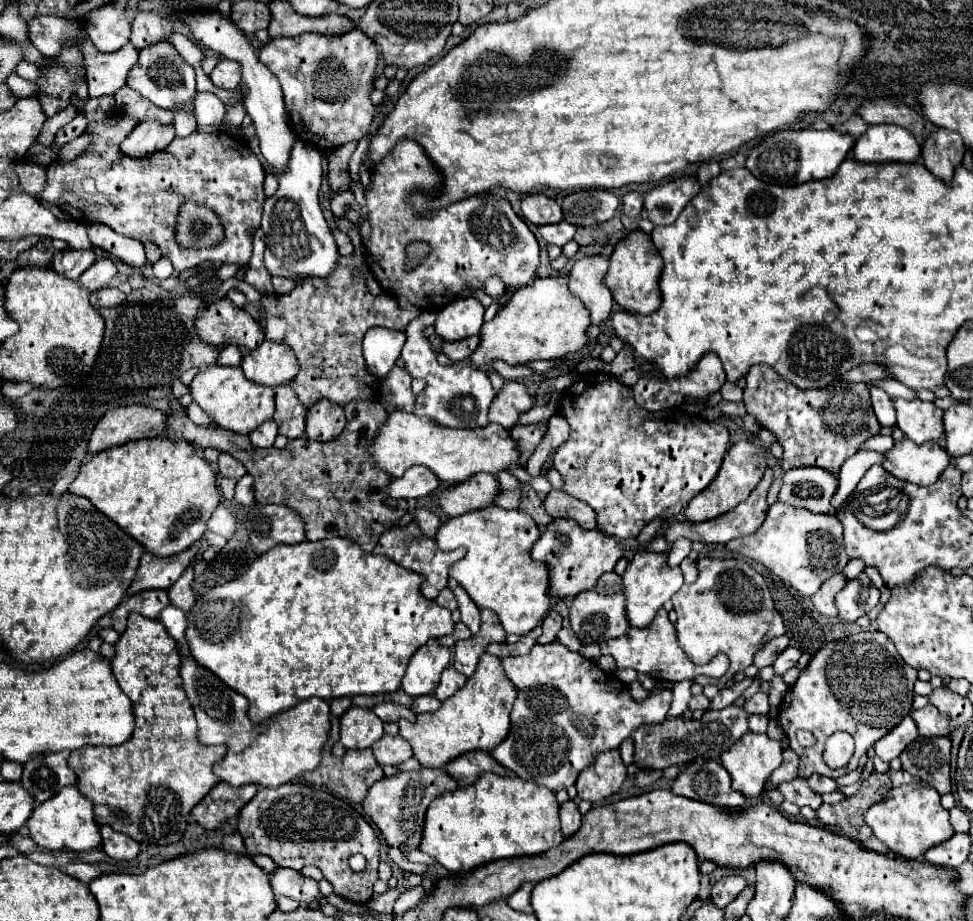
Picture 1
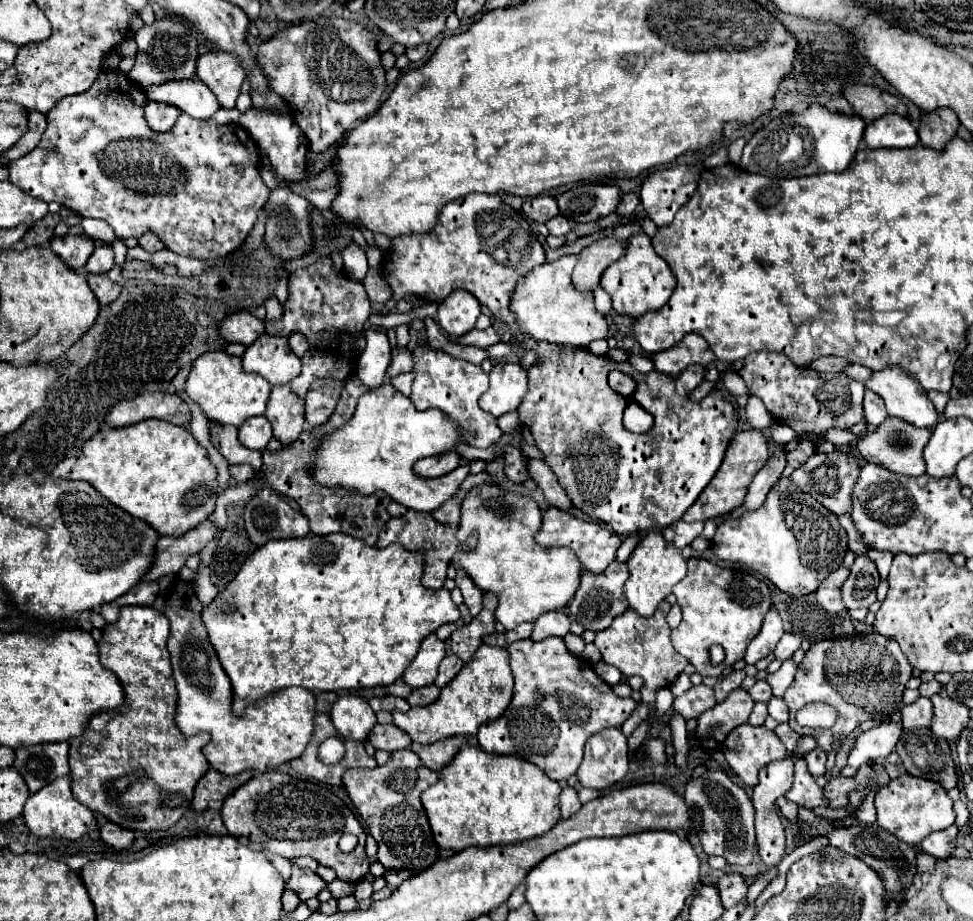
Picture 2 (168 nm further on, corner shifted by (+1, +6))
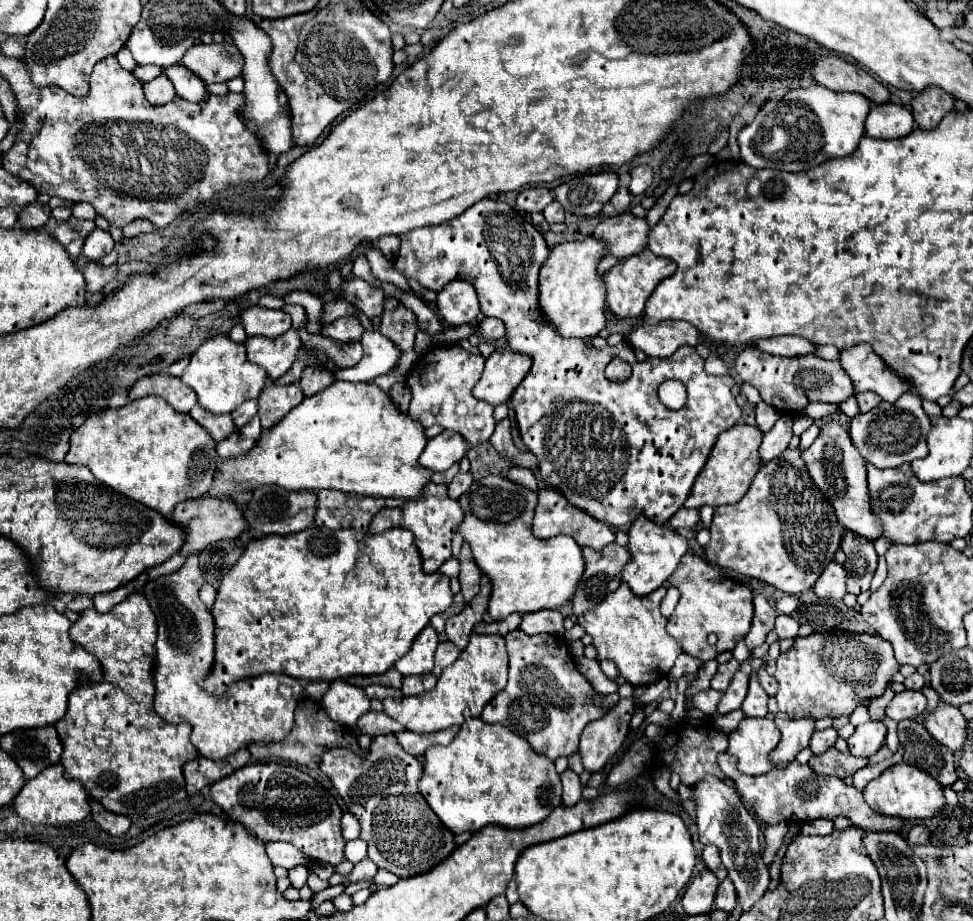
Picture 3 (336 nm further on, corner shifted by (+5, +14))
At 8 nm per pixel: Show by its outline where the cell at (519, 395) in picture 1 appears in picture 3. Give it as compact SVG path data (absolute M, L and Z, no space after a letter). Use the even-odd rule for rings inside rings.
M499 349L485 361L485 371L473 387L473 395L493 407L507 403L531 369L531 359L511 349Z

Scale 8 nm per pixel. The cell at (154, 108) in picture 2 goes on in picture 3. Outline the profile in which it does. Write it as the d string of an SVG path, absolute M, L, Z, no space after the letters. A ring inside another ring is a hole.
M159 75L157 79L145 83L143 91L145 91L145 99L151 105L165 105L165 103L173 101L173 97L175 97L175 89L165 75Z

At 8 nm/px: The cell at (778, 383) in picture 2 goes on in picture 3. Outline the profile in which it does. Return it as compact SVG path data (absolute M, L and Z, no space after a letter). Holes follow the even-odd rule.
M747 347L743 349L735 359L735 373L751 383L759 393L761 399L775 407L781 415L797 417L803 413L803 409L817 401L817 403L843 403L845 399L855 395L853 381L841 369L837 361L825 361L817 355L805 355L805 357L775 357L759 347Z

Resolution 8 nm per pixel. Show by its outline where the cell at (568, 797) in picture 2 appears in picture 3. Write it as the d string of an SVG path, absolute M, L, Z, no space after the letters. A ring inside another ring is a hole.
M567 769L561 775L561 783L563 783L563 805L573 807L575 803L579 803L581 801L581 783L579 783L579 777L571 769Z

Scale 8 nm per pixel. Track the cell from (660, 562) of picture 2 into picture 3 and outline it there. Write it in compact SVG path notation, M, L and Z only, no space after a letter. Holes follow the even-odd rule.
M637 517L637 521L633 521L633 525L629 529L627 549L631 553L631 561L625 565L621 577L635 595L645 597L647 593L653 593L655 589L659 589L671 577L671 573L677 569L681 557L687 553L687 539L681 535L675 535L665 525L657 525L657 523L649 521L647 517Z

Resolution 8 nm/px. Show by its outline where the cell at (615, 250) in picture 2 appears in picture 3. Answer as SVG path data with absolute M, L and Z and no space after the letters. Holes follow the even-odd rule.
M629 211L603 219L595 231L593 237L605 243L605 257L617 257L625 259L629 255L635 255L647 247L647 233L649 225L639 217L633 217Z

